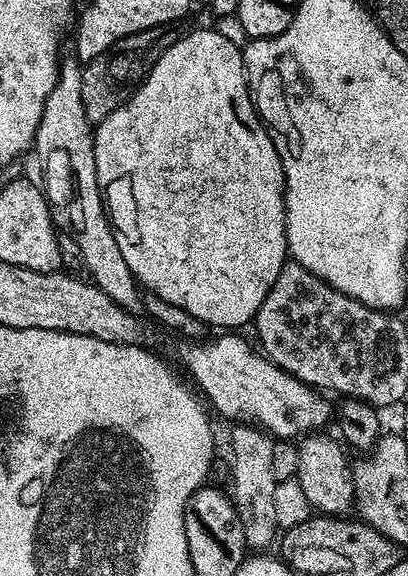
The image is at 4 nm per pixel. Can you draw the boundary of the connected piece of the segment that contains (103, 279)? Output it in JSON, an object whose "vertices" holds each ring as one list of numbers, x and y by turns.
{"vertices":[[74,57,70,59,63,58,61,60,58,69,58,80,52,85,52,93,48,93,48,101,44,101,44,113,40,117,40,125,36,129,36,137,34,138,33,150,39,151,42,154,42,179,40,178,41,186,44,188,44,194,46,197,46,204,50,206,50,215,54,218,55,228,59,232,70,235,76,240,76,245,80,245,84,256,84,265,88,272,89,278,100,289,104,289,104,293,108,293,108,297,112,297,112,301,116,301,118,305,129,311,138,313,143,310,143,292,140,290,140,284,137,279,134,278,132,269,128,269,128,261,124,261,124,253,120,253,120,245,116,245,116,237,114,236,114,230,110,228,110,217,106,214,106,204,102,201,102,190,98,184,98,178,96,177,96,153,94,152,94,127,88,121,86,116,86,110,84,109,84,93,80,89,82,84,82,67,79,60]]}

